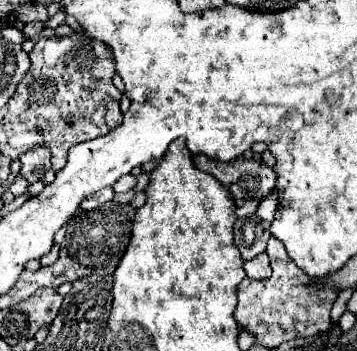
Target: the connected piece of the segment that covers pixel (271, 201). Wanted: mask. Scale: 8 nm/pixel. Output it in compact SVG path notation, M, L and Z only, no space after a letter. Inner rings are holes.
M272 191L268 197L264 197L258 205L258 217L266 219L266 221L272 221L274 219L274 213L276 213L276 203L278 203L278 195L276 191Z

